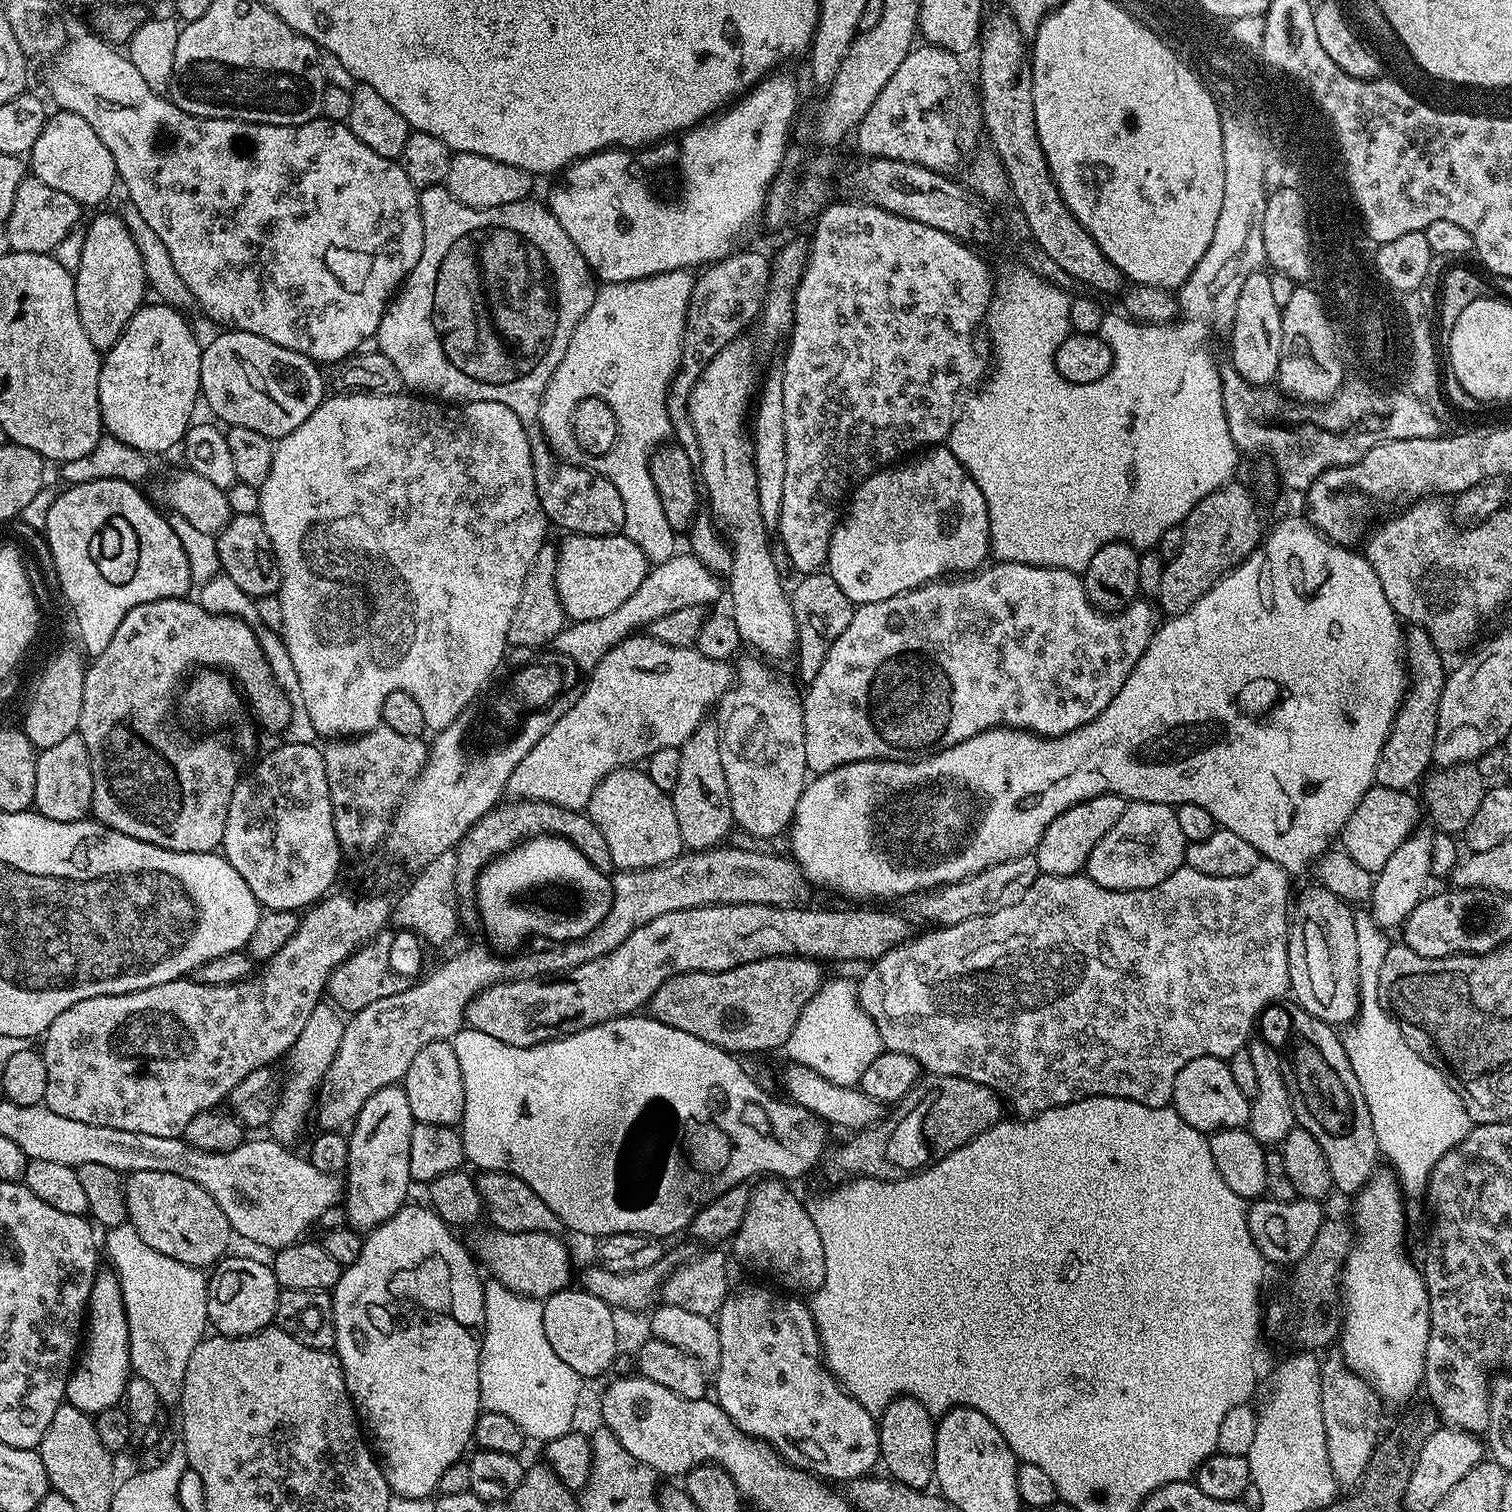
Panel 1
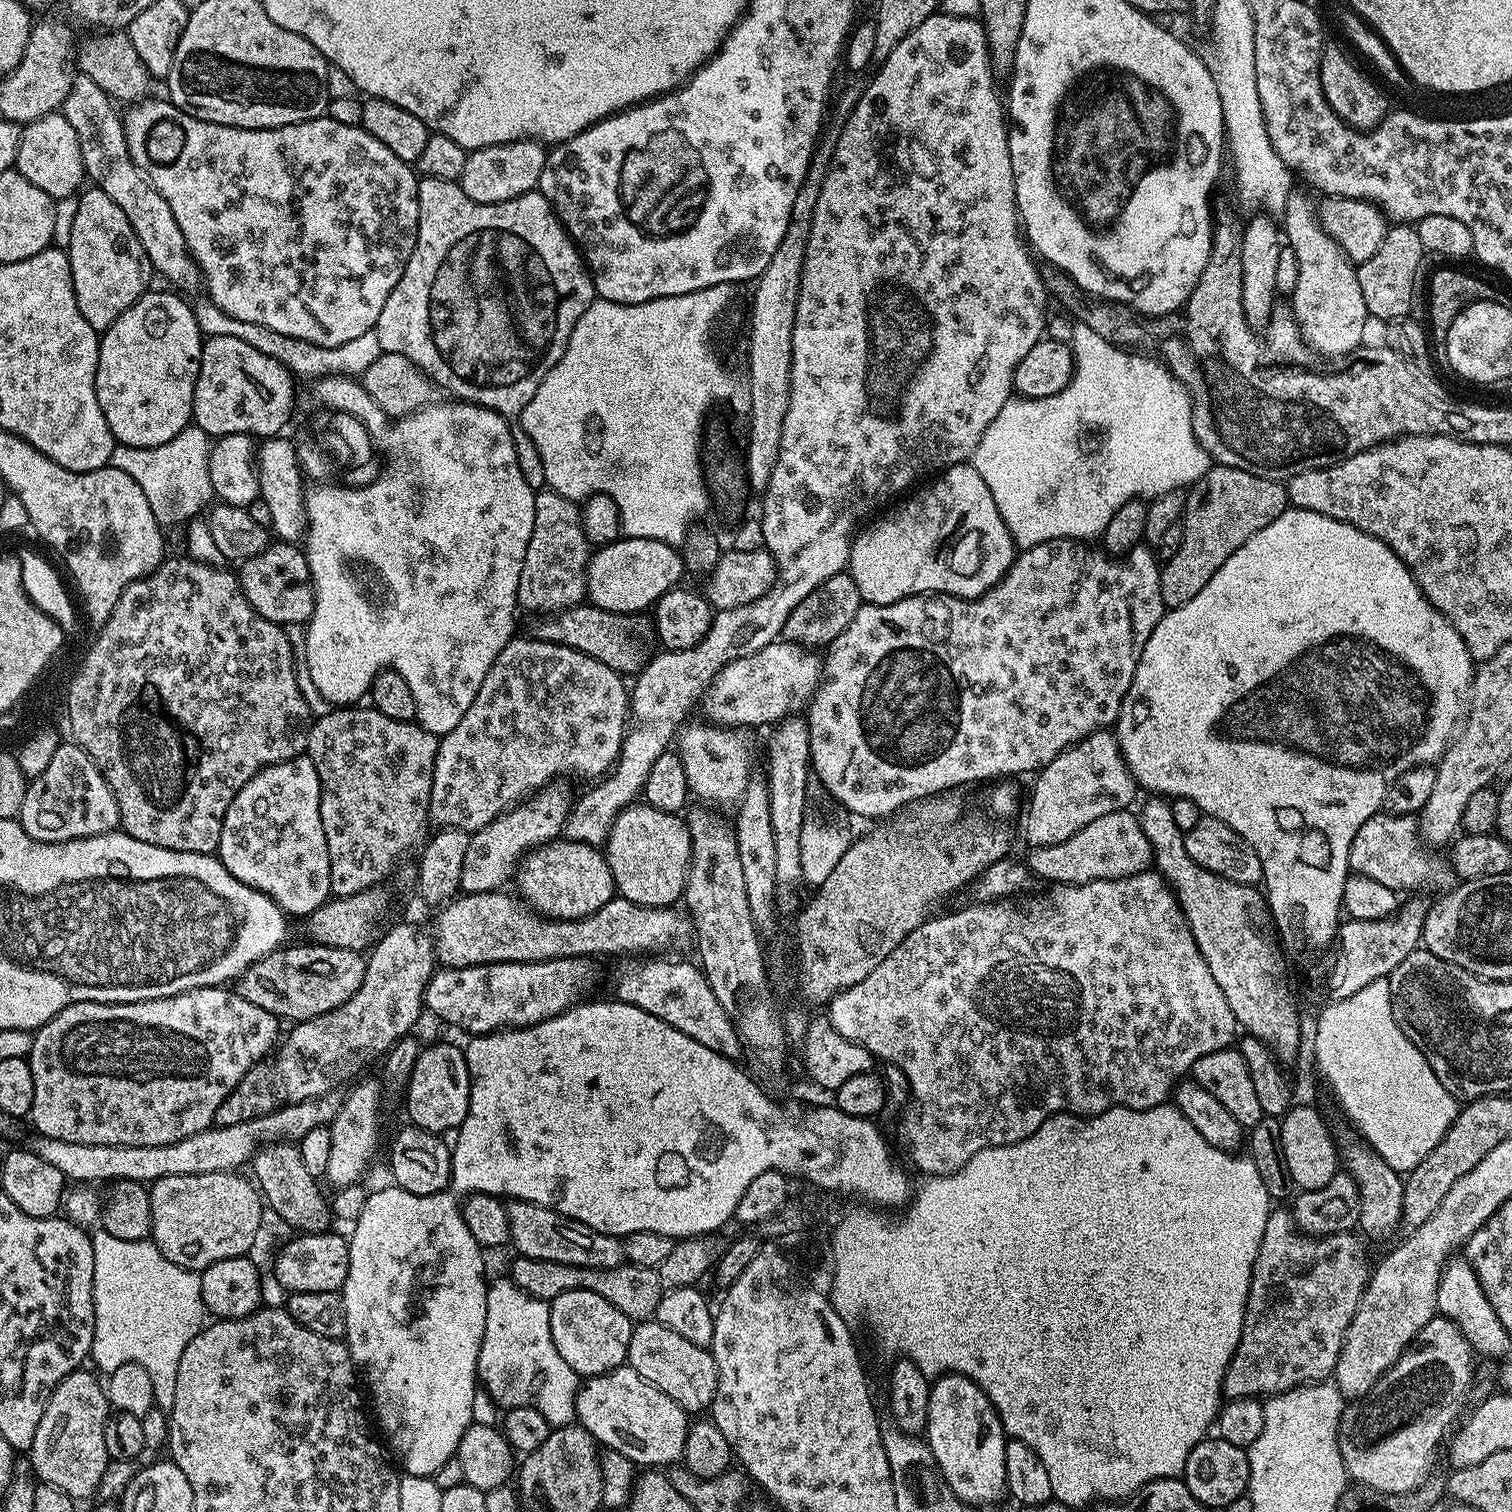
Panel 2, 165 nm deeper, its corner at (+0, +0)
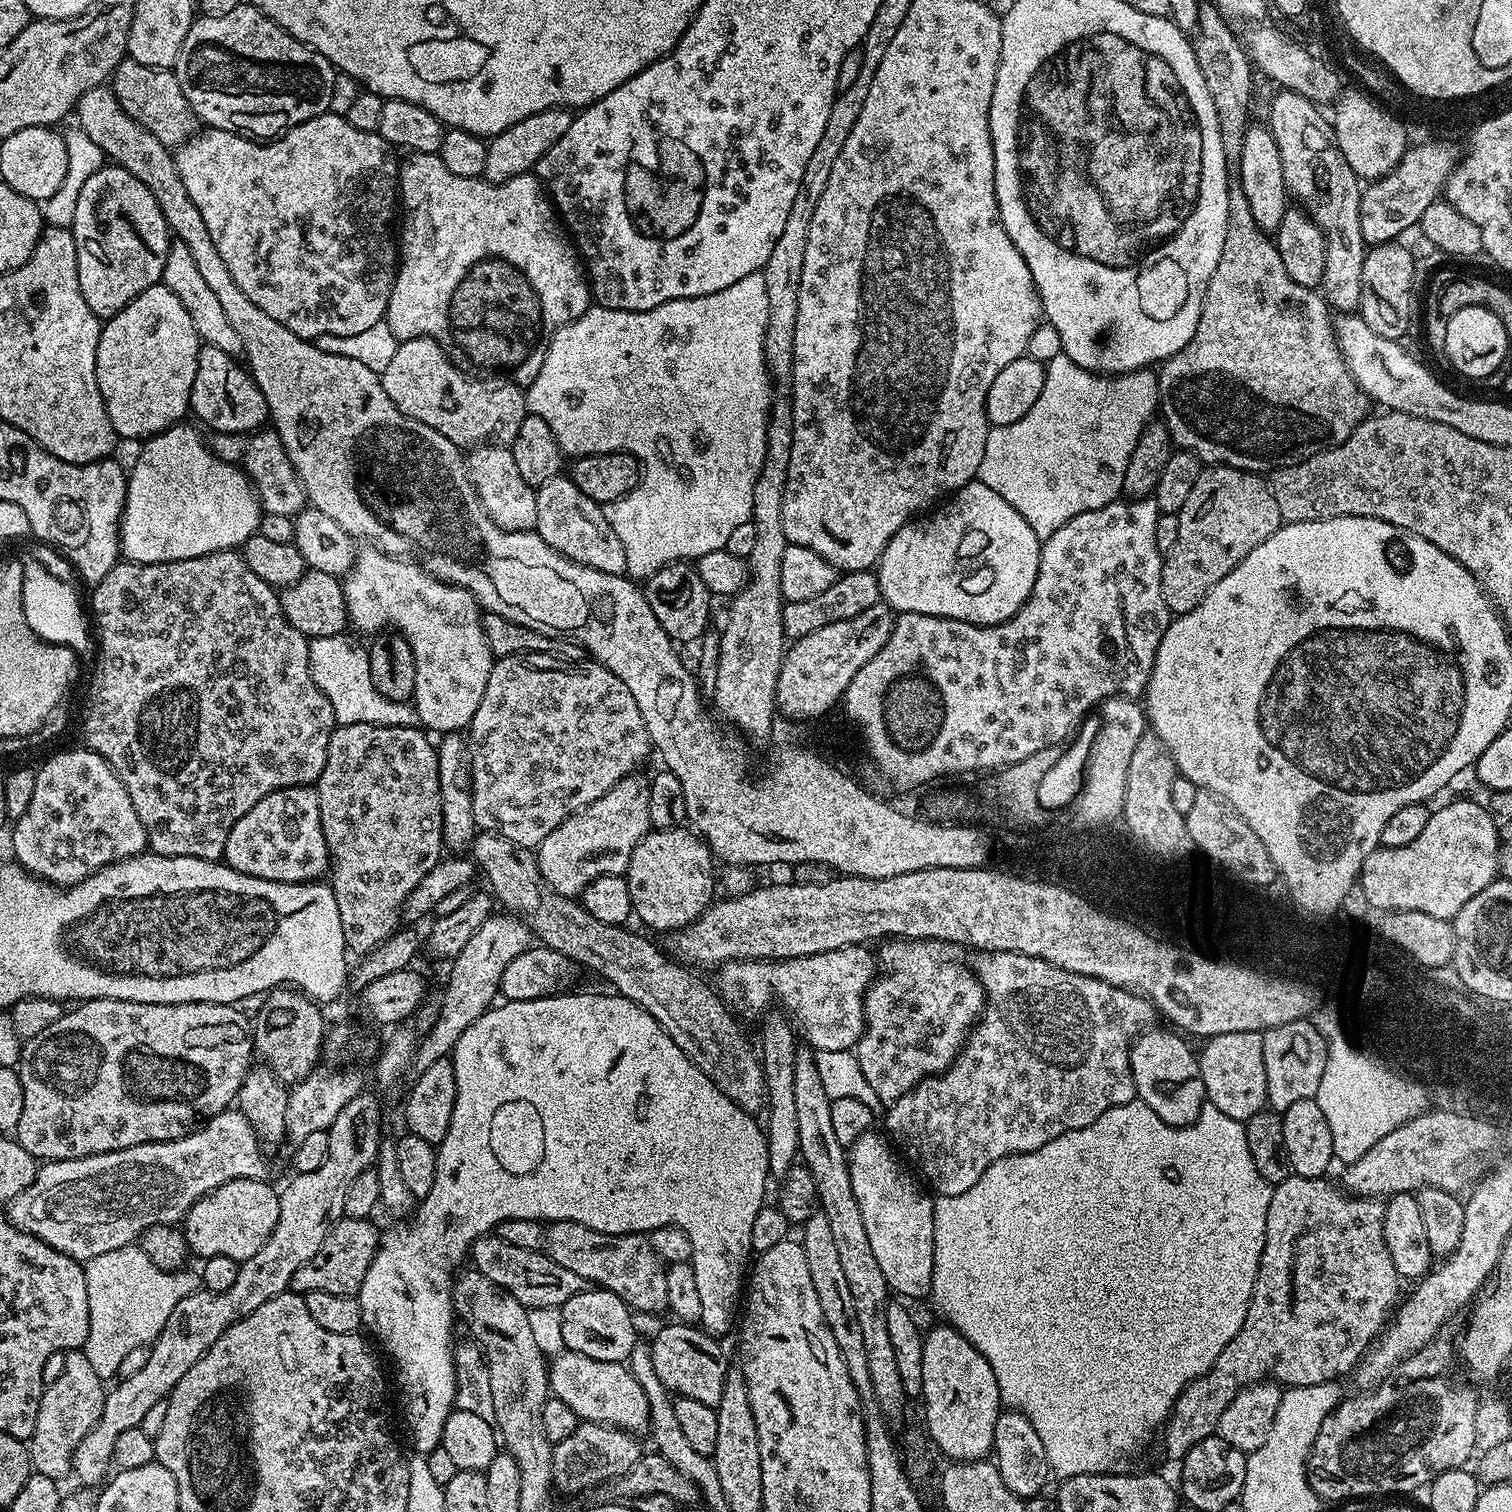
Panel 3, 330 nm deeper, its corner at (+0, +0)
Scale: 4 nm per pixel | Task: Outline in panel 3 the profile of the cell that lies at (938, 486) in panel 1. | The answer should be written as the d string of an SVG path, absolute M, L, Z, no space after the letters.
M979 478L971 480L969 484L952 493L947 502L941 503L935 510L929 511L919 518L909 520L892 535L886 550L882 550L880 559L874 568L876 581L880 587L881 601L896 614L913 612L914 614L930 614L938 618L954 618L971 624L1001 624L1023 607L1026 600L1030 598L1030 590L1034 590L1034 578L1038 578L1041 543L1042 537L1034 534L1034 530L1030 530L1030 522L1026 522L1026 518L1022 518L1022 514L1018 514L1018 510L1014 510L1014 506L1010 506L1010 502L1006 502L1006 498L1002 498L1002 494L990 490L990 486L983 484Z

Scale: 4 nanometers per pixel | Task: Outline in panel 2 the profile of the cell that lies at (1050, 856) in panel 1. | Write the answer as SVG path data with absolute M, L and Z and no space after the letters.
M1111 731L1091 732L1084 740L1071 744L1046 767L1035 773L1036 785L1024 812L1024 840L1029 849L1066 842L1082 826L1090 826L1102 814L1114 814L1133 807L1138 785L1120 753L1120 744Z

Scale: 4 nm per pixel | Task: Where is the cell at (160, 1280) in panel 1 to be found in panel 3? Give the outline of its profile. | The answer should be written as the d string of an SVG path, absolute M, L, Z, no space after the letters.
M139 1243L127 1244L118 1250L106 1250L106 1254L98 1254L98 1258L84 1264L86 1294L90 1302L90 1330L82 1351L86 1358L90 1358L90 1366L94 1366L100 1380L111 1381L119 1373L122 1358L126 1358L129 1350L151 1345L152 1341L158 1338L162 1326L166 1326L170 1310L174 1310L174 1306L178 1306L182 1298L197 1292L202 1281L195 1271L188 1271L167 1272L159 1269L143 1252Z

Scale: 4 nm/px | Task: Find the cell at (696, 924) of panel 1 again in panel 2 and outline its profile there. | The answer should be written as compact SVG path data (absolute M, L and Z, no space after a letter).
M575 956L574 958L562 958L561 960L539 960L523 964L522 962L502 962L501 964L479 964L469 968L446 968L441 967L433 971L432 977L428 979L428 985L424 991L424 1008L432 1011L440 1020L445 1020L448 1024L457 1024L460 1028L465 1028L468 1034L483 1034L485 1032L498 1032L510 1028L528 1028L532 1024L537 1024L543 1020L557 1016L559 1012L565 1012L568 1008L575 1008L577 1004L585 999L584 991L596 980L596 968L591 959Z

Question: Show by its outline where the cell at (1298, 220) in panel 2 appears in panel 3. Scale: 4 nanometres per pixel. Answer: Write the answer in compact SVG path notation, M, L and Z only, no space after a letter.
M1287 90L1277 91L1268 110L1267 127L1272 130L1274 142L1278 142L1278 152L1282 154L1282 178L1286 178L1289 197L1299 207L1308 213L1309 218L1324 232L1326 246L1326 270L1322 295L1333 309L1344 314L1352 314L1360 307L1362 298L1362 266L1366 245L1362 238L1360 225L1360 193L1362 181L1350 170L1350 162L1342 158L1342 150L1338 150L1336 132L1332 128L1332 121L1327 115L1323 116L1321 109L1312 104L1302 94Z

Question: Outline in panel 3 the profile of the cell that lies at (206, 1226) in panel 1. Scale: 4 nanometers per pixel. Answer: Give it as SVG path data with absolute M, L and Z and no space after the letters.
M238 1178L218 1186L194 1202L182 1221L189 1253L193 1257L200 1256L199 1258L225 1256L238 1262L249 1260L258 1254L258 1250L266 1246L266 1238L274 1234L274 1226L278 1226L280 1193L270 1185L268 1180Z

